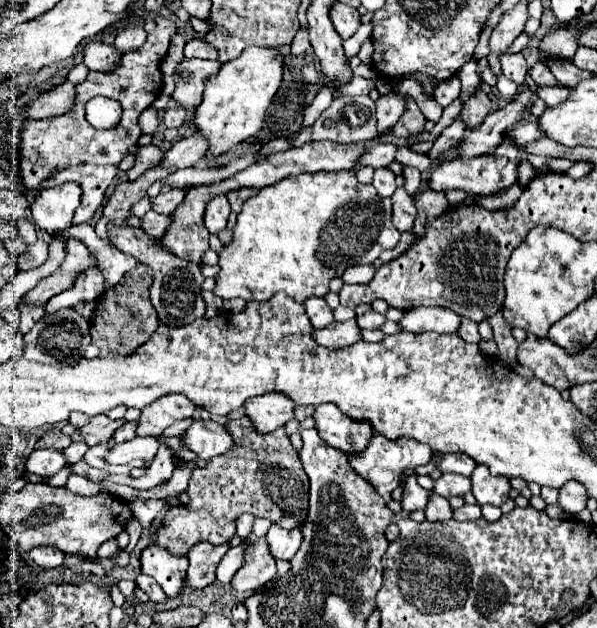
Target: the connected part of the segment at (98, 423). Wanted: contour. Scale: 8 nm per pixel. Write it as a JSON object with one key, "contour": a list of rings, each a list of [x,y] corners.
{"contour":[[[72,413],[68,421],[82,431],[82,437],[84,437],[84,441],[86,441],[88,447],[106,443],[106,441],[114,435],[114,431],[116,431],[120,425],[124,425],[124,419],[110,421],[106,415],[88,417],[88,415],[84,415],[84,413]]]}

